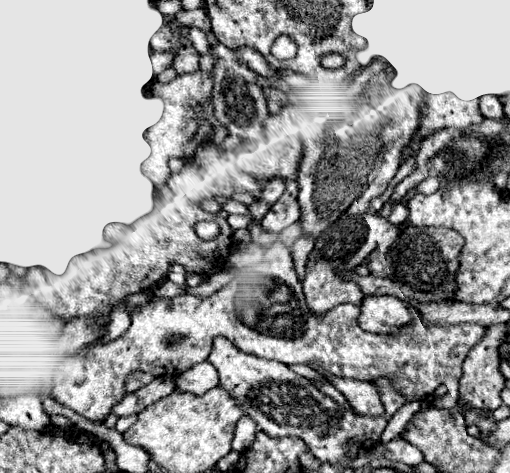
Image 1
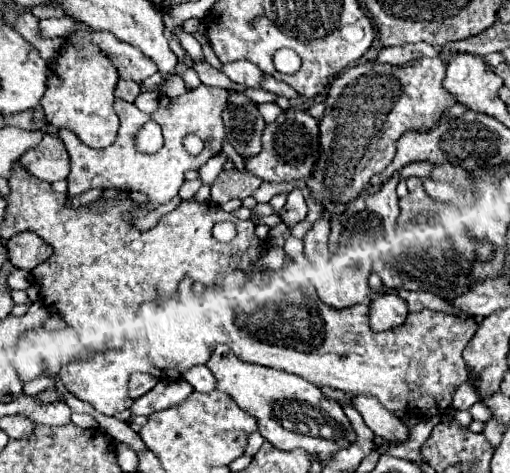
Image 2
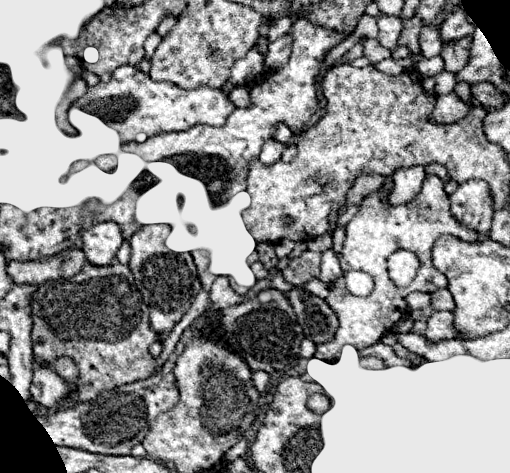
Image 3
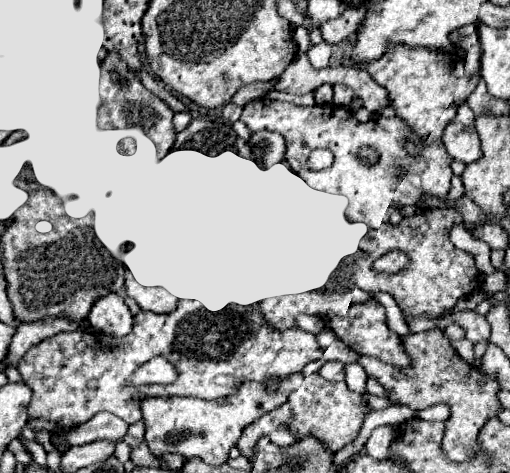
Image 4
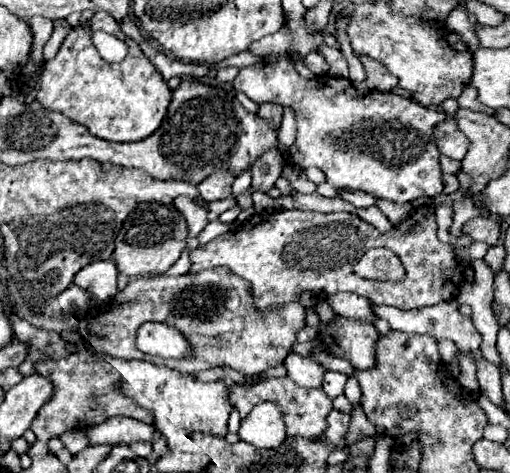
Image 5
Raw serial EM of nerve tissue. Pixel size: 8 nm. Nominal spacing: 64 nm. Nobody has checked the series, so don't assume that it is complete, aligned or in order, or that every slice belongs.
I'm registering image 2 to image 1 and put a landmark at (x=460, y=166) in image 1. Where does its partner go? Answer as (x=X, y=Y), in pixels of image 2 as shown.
(x=468, y=148)

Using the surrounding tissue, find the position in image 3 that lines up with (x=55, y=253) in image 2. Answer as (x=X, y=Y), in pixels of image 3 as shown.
(x=424, y=121)

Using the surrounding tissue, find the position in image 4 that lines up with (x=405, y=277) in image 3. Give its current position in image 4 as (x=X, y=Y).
(x=361, y=144)

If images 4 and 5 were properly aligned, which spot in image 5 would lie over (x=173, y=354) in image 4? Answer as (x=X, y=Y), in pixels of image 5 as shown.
(x=163, y=323)

